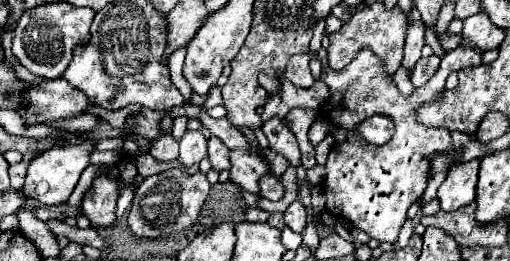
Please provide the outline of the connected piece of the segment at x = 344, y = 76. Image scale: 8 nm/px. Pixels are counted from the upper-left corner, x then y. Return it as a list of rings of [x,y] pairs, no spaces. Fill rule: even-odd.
[[[460,45],[458,49],[442,57],[440,69],[434,73],[434,77],[426,85],[414,89],[410,97],[404,97],[398,91],[396,83],[392,81],[392,75],[384,67],[384,61],[376,57],[372,49],[358,51],[358,55],[342,71],[334,71],[330,67],[322,69],[320,81],[324,81],[330,89],[330,99],[322,107],[322,115],[334,125],[348,131],[346,141],[336,143],[326,159],[328,175],[322,183],[326,209],[336,217],[342,215],[344,219],[352,221],[356,229],[366,231],[372,239],[378,239],[380,243],[396,243],[408,207],[422,197],[430,177],[434,175],[432,159],[444,153],[454,155],[456,151],[456,145],[448,131],[420,127],[420,123],[412,119],[412,111],[416,111],[420,103],[426,103],[428,99],[440,95],[444,81],[450,73],[478,65],[482,65],[482,51],[474,51],[474,47]],[[372,115],[386,115],[394,121],[396,127],[392,139],[380,147],[370,145],[356,133],[356,127]],[[348,153],[352,153],[350,159],[346,159]],[[346,161],[350,165],[346,165]],[[340,173],[344,173],[342,179]]]

